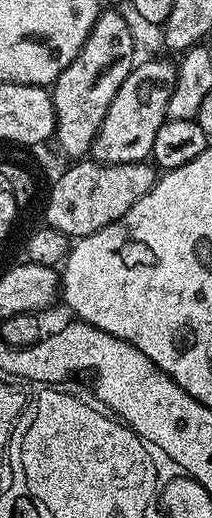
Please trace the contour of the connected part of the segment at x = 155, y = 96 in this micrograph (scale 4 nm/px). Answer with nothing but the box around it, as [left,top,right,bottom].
[90,60,177,165]

